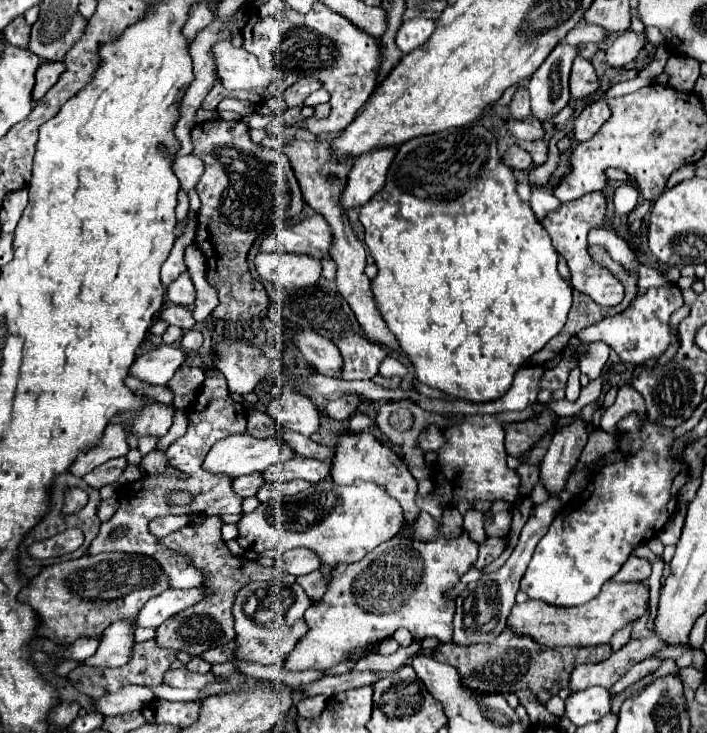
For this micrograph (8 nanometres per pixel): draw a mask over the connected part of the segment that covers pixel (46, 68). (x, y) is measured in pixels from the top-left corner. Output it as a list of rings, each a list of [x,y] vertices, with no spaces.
[[[52,62],[52,64],[40,64],[38,72],[36,72],[36,86],[34,86],[34,100],[40,100],[60,78],[60,74],[64,72],[64,62]]]

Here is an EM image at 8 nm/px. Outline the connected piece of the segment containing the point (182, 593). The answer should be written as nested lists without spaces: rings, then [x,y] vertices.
[[[204,586],[190,588],[190,590],[166,590],[160,596],[150,598],[144,604],[144,608],[140,610],[138,620],[136,620],[134,626],[158,628],[162,622],[166,622],[168,618],[176,616],[176,612],[182,612],[188,606],[194,606],[204,598],[206,598]]]

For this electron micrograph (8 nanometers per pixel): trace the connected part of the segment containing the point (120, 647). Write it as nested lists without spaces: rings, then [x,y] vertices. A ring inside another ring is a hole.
[[[118,620],[110,628],[106,628],[100,646],[94,656],[84,660],[88,666],[124,666],[132,658],[132,646],[134,646],[134,632],[132,624],[126,620]]]

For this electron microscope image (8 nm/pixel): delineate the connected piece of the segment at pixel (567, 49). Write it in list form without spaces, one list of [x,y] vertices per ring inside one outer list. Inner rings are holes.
[[[562,40],[530,78],[528,92],[532,98],[532,116],[540,122],[548,122],[550,114],[560,112],[570,102],[568,78],[578,54],[580,46],[572,46]]]

